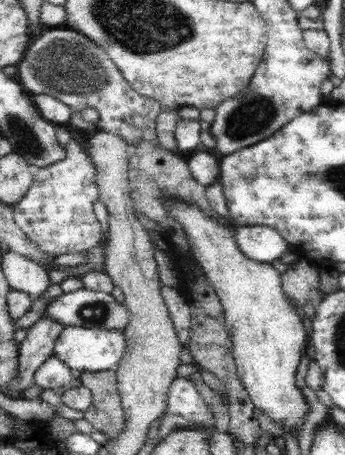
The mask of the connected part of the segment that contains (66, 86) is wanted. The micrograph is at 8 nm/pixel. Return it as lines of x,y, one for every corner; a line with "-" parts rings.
48,28
38,40
32,40
32,46
26,50
22,61
18,64
16,79
27,94
46,94
56,98
59,102
66,104
75,114
81,114
84,110
96,110
99,115
98,123
95,125
97,131
108,132
109,134
120,135
126,144
133,148
140,139
148,140
150,143
157,143
158,128
157,120
161,114
162,107
156,100
138,95
128,82
122,77
119,69
112,63
106,51
94,45
88,37
72,32
72,29
54,30

